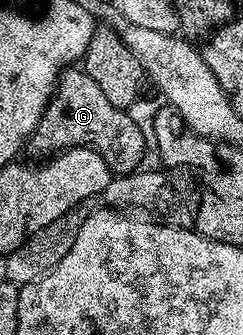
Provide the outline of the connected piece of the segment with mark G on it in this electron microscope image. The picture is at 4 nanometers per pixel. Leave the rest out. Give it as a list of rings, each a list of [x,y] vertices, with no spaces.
[[[69,66],[60,73],[50,102],[38,126],[28,137],[26,152],[32,155],[29,157],[40,158],[45,154],[62,152],[66,148],[92,148],[102,154],[113,174],[135,173],[144,160],[144,132],[128,115],[125,109],[107,100],[98,82],[94,82],[94,78],[90,78],[87,72]]]

